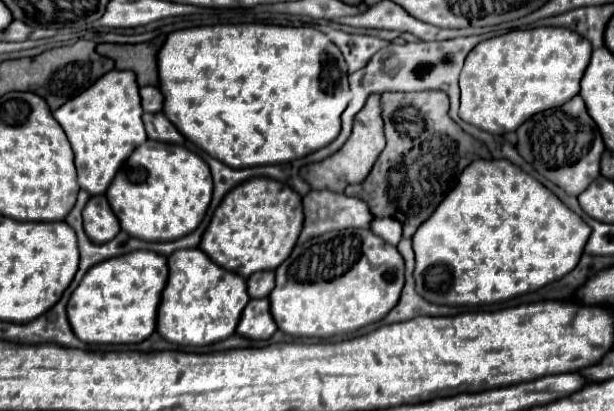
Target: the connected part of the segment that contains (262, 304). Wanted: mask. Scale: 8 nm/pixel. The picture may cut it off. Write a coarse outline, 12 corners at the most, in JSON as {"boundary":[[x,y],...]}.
{"boundary":[[268,298],[250,300],[236,334],[268,340],[276,332]]}

